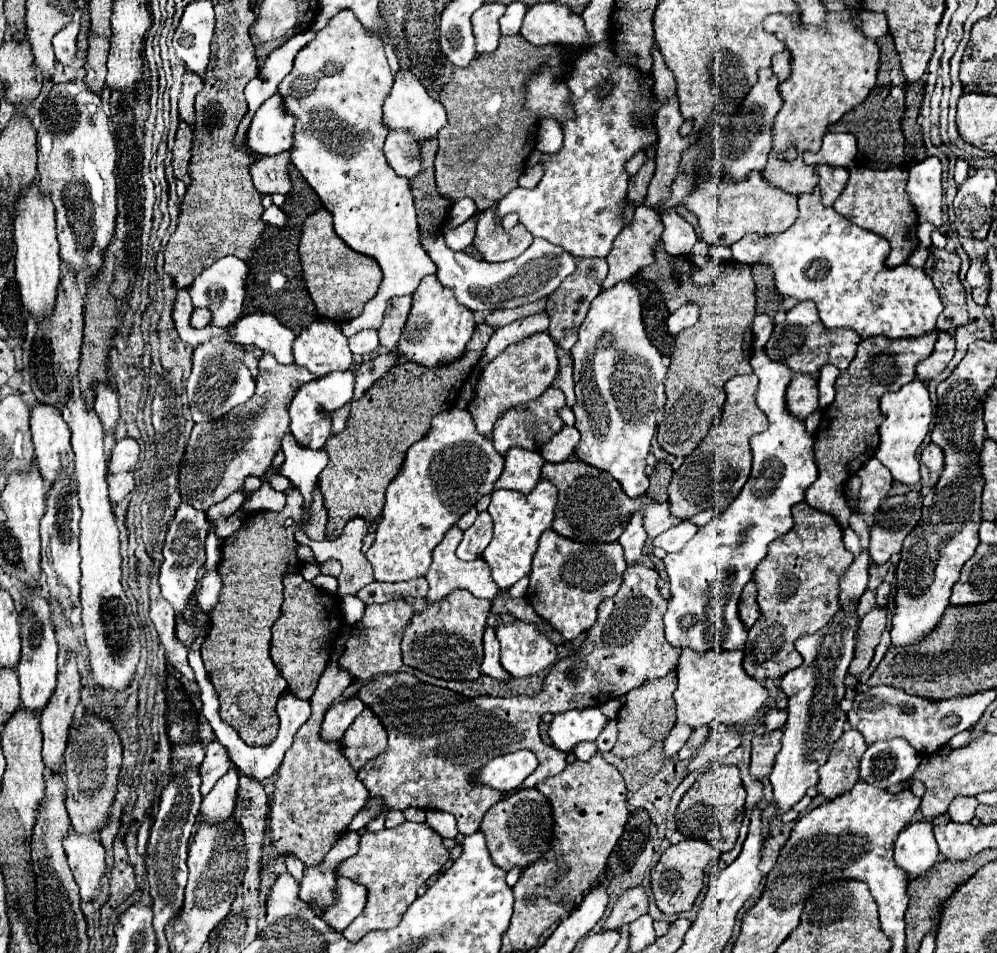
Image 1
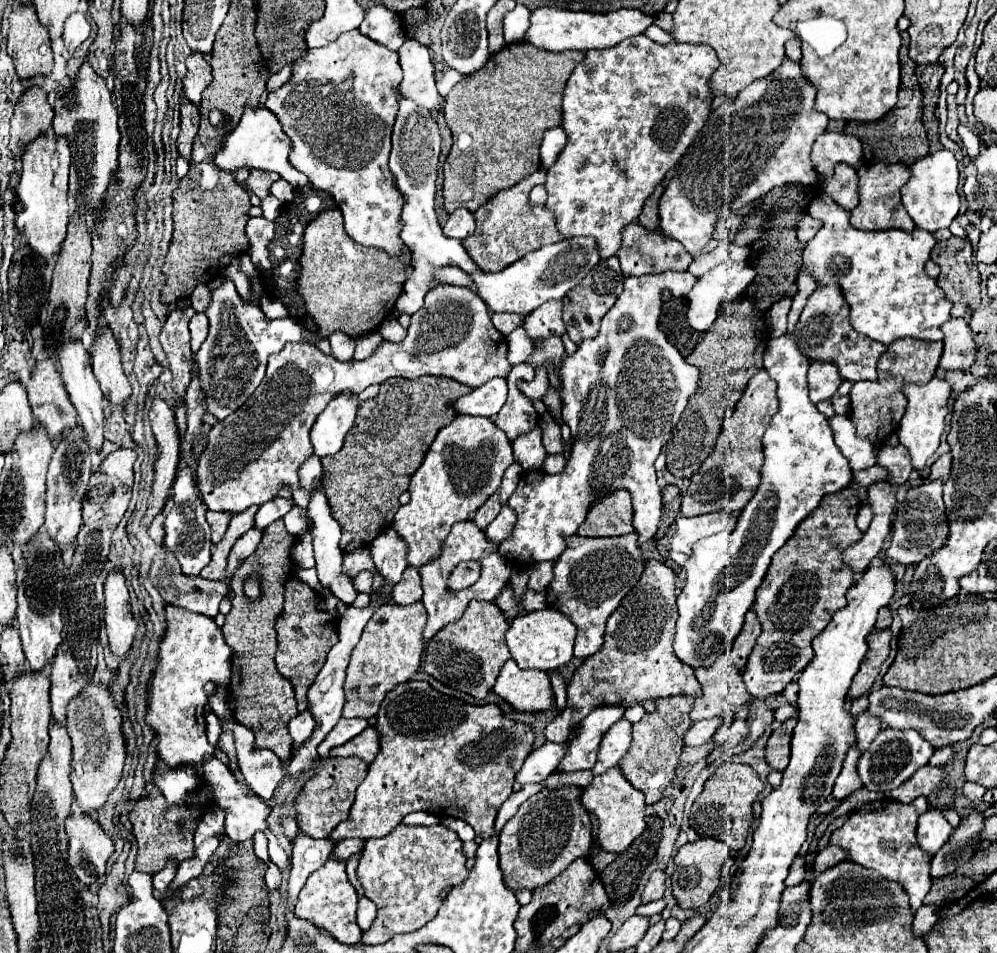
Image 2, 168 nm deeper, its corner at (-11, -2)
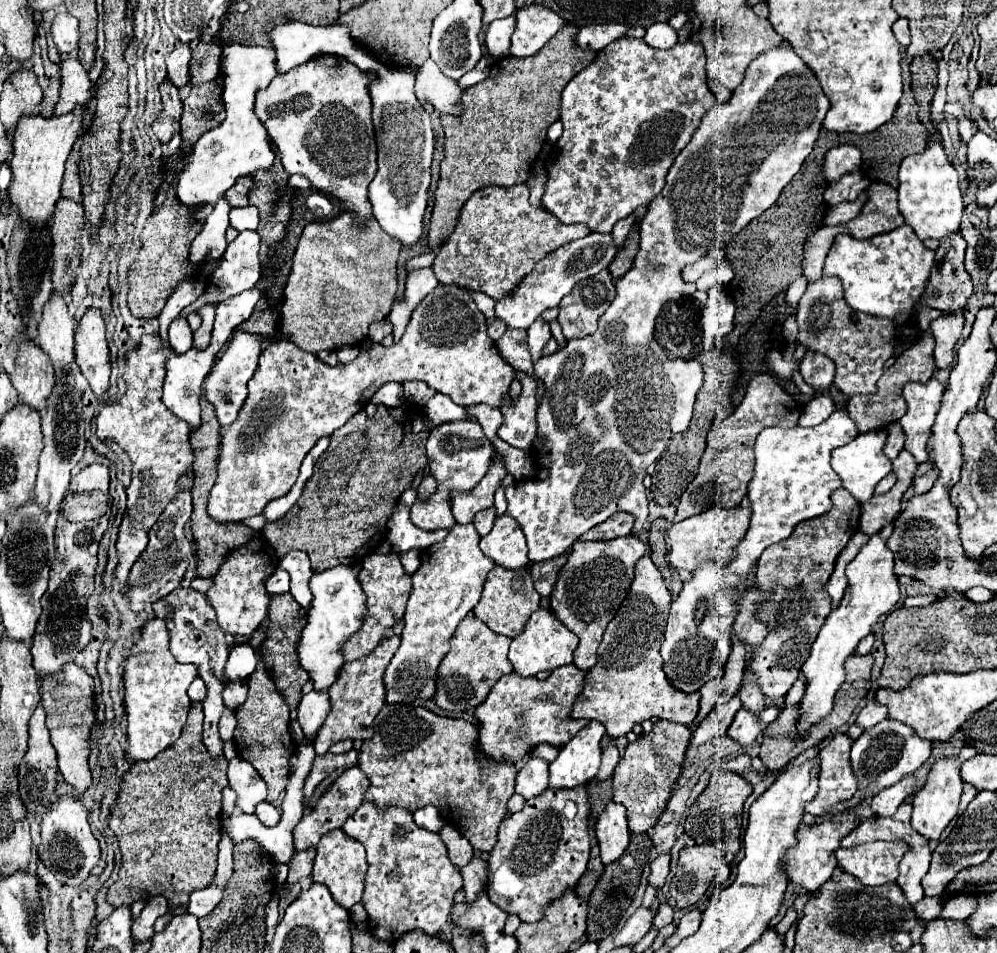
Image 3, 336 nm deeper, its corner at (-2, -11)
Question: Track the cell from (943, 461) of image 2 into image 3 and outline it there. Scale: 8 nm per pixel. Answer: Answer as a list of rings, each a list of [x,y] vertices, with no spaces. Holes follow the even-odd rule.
[[[927,469],[925,473],[921,473],[921,475],[917,475],[917,477],[913,479],[913,489],[915,489],[917,495],[923,495],[923,493],[927,493],[927,491],[933,487],[935,481],[937,481],[935,469]]]

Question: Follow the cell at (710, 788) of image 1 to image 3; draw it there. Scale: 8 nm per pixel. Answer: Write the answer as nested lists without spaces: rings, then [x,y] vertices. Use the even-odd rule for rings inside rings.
[[[715,771],[709,779],[705,791],[697,797],[697,801],[689,809],[689,817],[685,821],[685,833],[695,839],[695,843],[713,843],[723,851],[723,857],[731,861],[741,847],[741,815],[743,803],[751,795],[751,783],[741,775],[731,771]]]

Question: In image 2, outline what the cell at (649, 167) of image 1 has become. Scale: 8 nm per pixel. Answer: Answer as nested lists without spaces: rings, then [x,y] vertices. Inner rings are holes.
[[[658,184],[656,192],[652,192],[652,196],[646,200],[646,204],[642,208],[642,214],[638,216],[638,222],[642,226],[648,226],[648,230],[656,230],[658,228],[658,222],[660,222],[660,218],[658,218],[658,202],[660,202],[662,192],[664,192],[664,186]]]

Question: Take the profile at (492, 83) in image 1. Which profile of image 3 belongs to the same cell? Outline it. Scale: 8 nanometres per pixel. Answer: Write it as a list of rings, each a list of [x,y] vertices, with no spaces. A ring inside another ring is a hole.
[[[565,25],[559,35],[555,35],[537,55],[533,57],[503,57],[497,59],[491,65],[491,73],[485,81],[469,87],[463,93],[461,105],[463,113],[461,117],[441,115],[441,123],[445,129],[445,159],[441,161],[441,179],[437,183],[435,191],[435,203],[427,233],[427,247],[433,251],[439,243],[443,243],[455,229],[455,221],[459,217],[459,209],[463,203],[481,187],[485,185],[499,185],[499,187],[511,187],[525,183],[535,159],[539,157],[545,141],[547,141],[547,129],[551,123],[559,119],[561,109],[561,91],[563,87],[589,63],[595,61],[597,51],[587,51],[575,47],[573,31],[579,31],[577,25]]]

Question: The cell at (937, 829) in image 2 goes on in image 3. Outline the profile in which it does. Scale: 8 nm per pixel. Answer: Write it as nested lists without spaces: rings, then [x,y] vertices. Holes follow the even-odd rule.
[[[963,747],[959,755],[955,757],[943,757],[937,759],[931,765],[931,771],[927,775],[927,783],[923,785],[923,789],[919,789],[913,795],[913,819],[911,825],[915,827],[915,831],[919,831],[925,839],[935,839],[939,841],[943,831],[947,829],[947,825],[953,821],[953,817],[959,811],[959,801],[961,801],[961,793],[963,793],[963,779],[959,775],[961,765],[971,759],[973,755],[977,755],[977,751],[973,747]]]

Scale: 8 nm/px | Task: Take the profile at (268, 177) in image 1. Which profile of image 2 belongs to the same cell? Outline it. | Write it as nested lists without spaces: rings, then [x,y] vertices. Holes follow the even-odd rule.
[[[250,170],[250,176],[246,180],[248,192],[256,194],[258,198],[266,198],[270,194],[270,186],[280,178],[280,174],[264,172],[264,170]]]

